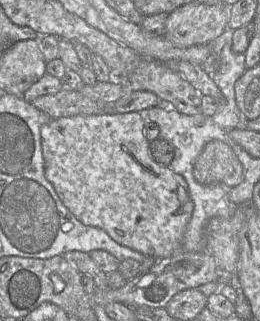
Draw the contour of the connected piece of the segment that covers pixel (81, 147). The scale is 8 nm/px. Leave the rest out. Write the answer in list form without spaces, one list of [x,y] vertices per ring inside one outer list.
[[[106,111],[96,115],[77,115],[51,119],[41,127],[41,146],[45,166],[45,177],[54,187],[64,206],[80,222],[84,225],[103,229],[120,245],[134,249],[154,259],[162,259],[170,257],[176,252],[184,251],[182,250],[182,239],[186,227],[191,220],[194,203],[190,198],[188,185],[185,179],[180,174],[175,173],[169,166],[161,165],[152,158],[149,151],[149,141],[144,135],[145,120],[146,117],[141,112],[110,113]]]

